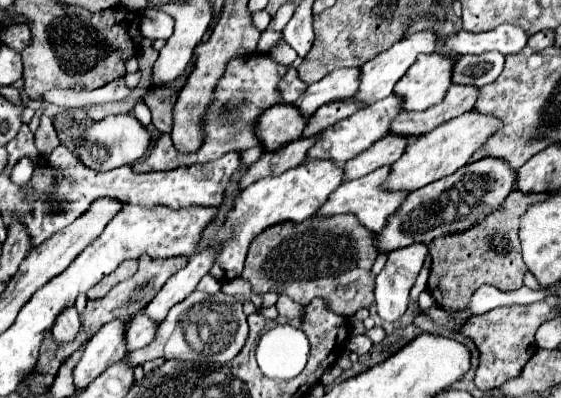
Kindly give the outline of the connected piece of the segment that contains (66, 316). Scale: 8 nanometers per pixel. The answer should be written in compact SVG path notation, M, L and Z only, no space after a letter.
M75 306L65 308L65 310L57 316L57 320L55 320L55 324L53 324L53 330L51 330L55 342L57 342L57 344L69 342L73 336L77 336L79 326L81 326L81 324L79 324L77 308L75 308Z

